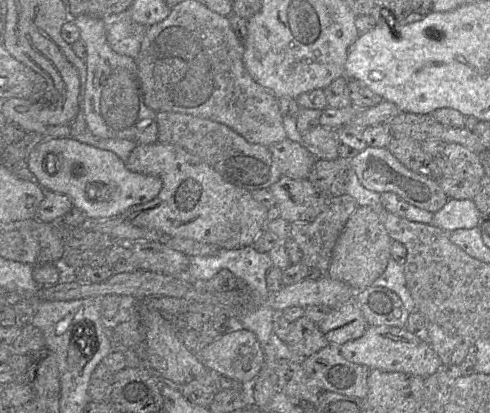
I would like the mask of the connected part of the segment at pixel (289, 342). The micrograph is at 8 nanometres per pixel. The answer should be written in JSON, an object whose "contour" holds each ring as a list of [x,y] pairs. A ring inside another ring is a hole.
{"contour":[[[303,316],[289,323],[285,344],[294,354],[295,359],[304,359],[326,347],[329,342],[318,324]]]}

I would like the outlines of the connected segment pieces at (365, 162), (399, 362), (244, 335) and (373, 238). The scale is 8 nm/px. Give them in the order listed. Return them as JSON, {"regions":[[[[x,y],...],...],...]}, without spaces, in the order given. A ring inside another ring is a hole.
{"regions":[[[[366,147],[349,162],[361,185],[378,194],[395,193],[410,205],[430,213],[438,212],[449,199],[438,181],[412,172],[402,165],[387,148]]],[[[369,326],[364,335],[339,347],[341,356],[349,362],[382,372],[401,372],[427,378],[442,367],[442,362],[429,342],[421,340],[406,328]]],[[[234,327],[196,354],[208,370],[240,383],[256,379],[264,364],[264,353],[256,335]]],[[[358,206],[347,220],[335,243],[326,275],[331,279],[346,283],[356,292],[368,288],[385,271],[391,258],[391,244],[392,239],[380,215],[371,207]]]]}

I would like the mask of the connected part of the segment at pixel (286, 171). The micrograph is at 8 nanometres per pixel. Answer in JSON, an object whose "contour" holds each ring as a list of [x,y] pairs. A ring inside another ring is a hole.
{"contour":[[[290,139],[274,143],[268,149],[282,177],[307,179],[316,162],[316,157],[304,145]]]}

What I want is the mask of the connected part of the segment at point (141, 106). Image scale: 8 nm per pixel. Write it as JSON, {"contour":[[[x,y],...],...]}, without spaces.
{"contour":[[[77,16],[72,18],[80,32],[80,40],[86,47],[86,82],[83,100],[83,114],[87,131],[99,138],[126,139],[136,144],[158,142],[156,112],[146,106],[136,60],[114,52],[109,46],[102,18]]]}

